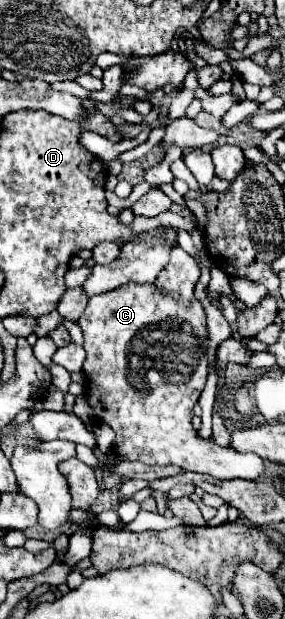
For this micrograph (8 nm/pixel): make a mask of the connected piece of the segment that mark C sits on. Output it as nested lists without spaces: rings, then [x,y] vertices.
[[[125,284],[117,290],[111,290],[109,294],[89,298],[89,304],[77,322],[81,322],[85,336],[83,348],[87,358],[83,372],[89,380],[87,402],[93,408],[97,420],[107,422],[115,430],[115,452],[121,454],[123,460],[139,460],[151,466],[175,464],[183,470],[207,474],[219,480],[257,480],[265,474],[263,460],[257,454],[241,454],[233,448],[223,448],[213,440],[203,440],[193,428],[193,406],[197,404],[205,386],[209,366],[209,334],[205,310],[197,298],[185,306],[177,294],[165,294],[153,284]]]

